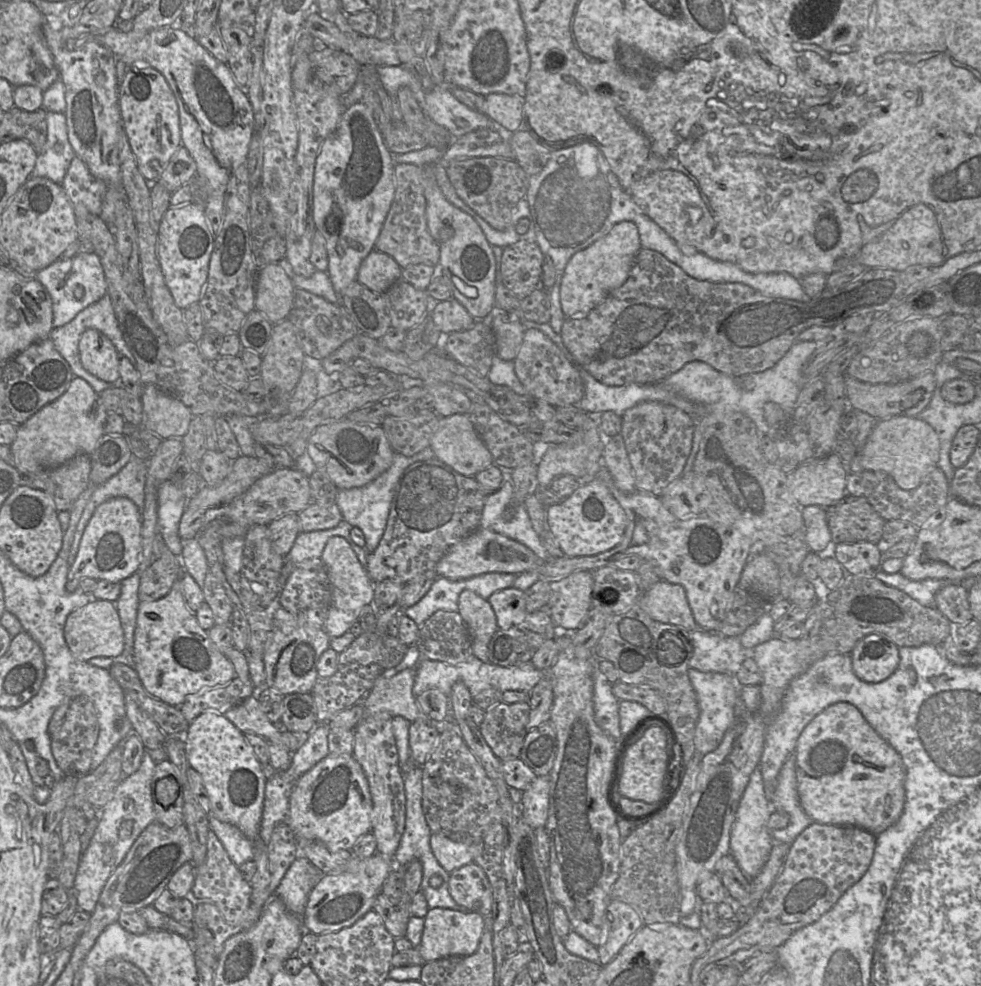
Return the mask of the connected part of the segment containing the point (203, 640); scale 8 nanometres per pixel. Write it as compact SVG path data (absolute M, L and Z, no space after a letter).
M179 579L165 597L152 602L139 602L133 668L147 692L175 707L191 695L226 685L236 678L233 664L215 648L207 631L197 622L195 612L187 607Z

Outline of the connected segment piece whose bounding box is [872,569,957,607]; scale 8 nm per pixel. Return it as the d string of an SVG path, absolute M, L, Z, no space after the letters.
M880 569L873 572L872 575L883 583L905 592L911 598L928 607L934 607L935 595L939 590L947 585L957 583L948 579L915 581L906 578L900 572L889 574Z

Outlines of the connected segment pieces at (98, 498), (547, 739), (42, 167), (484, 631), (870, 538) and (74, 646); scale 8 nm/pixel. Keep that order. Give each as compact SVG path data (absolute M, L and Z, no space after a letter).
M132 456L117 474L97 486L76 525L68 557L69 566L73 564L76 558L83 532L99 505L115 497L127 497L136 504L140 513L143 513L147 473L148 460Z
M547 721L528 731L519 759L537 776L549 775L557 753L557 736L554 726Z
M47 111L47 140L43 150L38 153L31 177L44 177L61 184L72 159L77 156L68 139L65 113Z
M464 590L458 598L458 613L469 630L472 655L489 663L488 644L499 629L490 603L475 592Z
M846 495L826 508L827 524L832 542L882 543L886 520L874 509L865 496Z
M95 599L93 602L70 613L64 626L64 638L71 654L80 662L88 662L95 657L120 656L124 651L124 632L115 602Z

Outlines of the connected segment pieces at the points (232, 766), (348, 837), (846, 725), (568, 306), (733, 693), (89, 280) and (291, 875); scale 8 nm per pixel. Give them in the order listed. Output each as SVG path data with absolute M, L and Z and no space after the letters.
M204 712L190 722L182 736L189 766L202 777L210 800L210 814L220 821L236 826L255 845L257 868L251 886L251 904L264 908L270 900L270 873L266 845L259 840L259 830L263 811L265 783L262 765L252 746L242 733L223 714Z
M328 754L295 783L286 822L298 838L320 841L333 852L350 851L363 835L371 832L371 812L369 784L360 764L352 754Z
M839 702L819 713L801 732L793 757L800 803L813 823L858 827L878 835L902 815L904 762L853 704Z
M622 221L613 226L603 238L575 253L561 277L560 303L566 317L582 316L598 304L628 278L635 258L642 248L636 225Z
M691 667L688 670L688 676L699 705L699 718L694 737L695 748L698 753L706 755L720 745L726 731L739 717L752 712L747 712L739 698L739 687L741 686L735 676L718 672L701 672Z
M80 253L71 258L59 258L37 272L35 279L48 290L52 299L53 327L61 327L107 294L107 281L99 256L96 253Z
M298 857L288 868L273 896L279 897L293 915L301 916L309 893L322 875L307 858Z

